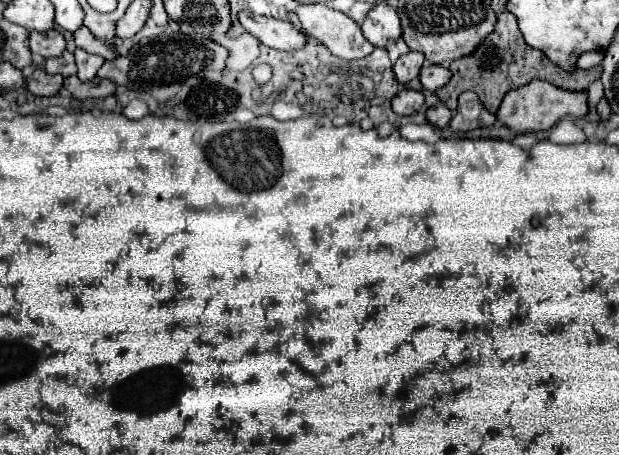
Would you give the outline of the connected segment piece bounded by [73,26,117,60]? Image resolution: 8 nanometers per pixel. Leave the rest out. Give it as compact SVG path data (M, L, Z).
M81 26L73 36L75 36L75 44L77 44L79 48L85 48L87 52L101 54L105 60L111 60L111 58L115 58L115 56L117 56L109 44L105 44L105 42L101 42L101 40L97 40L97 38L95 38L95 36L85 28L85 26Z

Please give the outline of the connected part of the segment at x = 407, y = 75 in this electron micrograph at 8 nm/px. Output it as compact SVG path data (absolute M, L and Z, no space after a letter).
M409 52L409 54L399 56L399 60L397 60L395 66L393 66L395 78L397 78L401 84L411 82L413 78L419 76L419 70L421 70L423 62L425 62L425 56L421 56L421 52Z

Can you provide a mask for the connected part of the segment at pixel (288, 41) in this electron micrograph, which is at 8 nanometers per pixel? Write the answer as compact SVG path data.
M241 10L237 16L239 16L241 26L269 48L297 50L297 48L303 48L305 44L305 34L299 32L289 22L283 22L271 16L257 16L247 10Z

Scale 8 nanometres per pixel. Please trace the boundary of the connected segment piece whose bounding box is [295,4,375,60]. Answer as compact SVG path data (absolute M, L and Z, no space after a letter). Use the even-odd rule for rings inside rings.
M311 4L297 6L295 14L301 20L303 32L317 38L331 50L331 54L339 58L359 60L375 50L363 36L361 26L339 10L333 10L325 4Z

